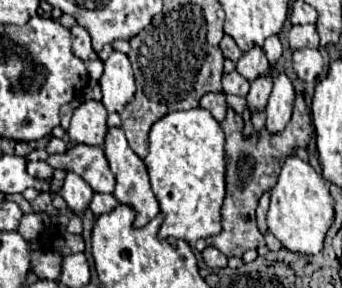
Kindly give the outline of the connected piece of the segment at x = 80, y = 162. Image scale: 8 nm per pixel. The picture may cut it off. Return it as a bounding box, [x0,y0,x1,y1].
[47,145,115,193]

